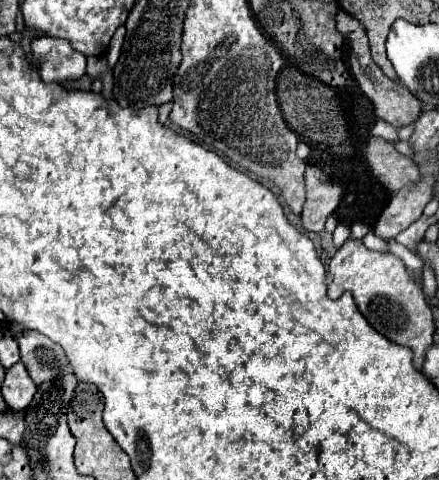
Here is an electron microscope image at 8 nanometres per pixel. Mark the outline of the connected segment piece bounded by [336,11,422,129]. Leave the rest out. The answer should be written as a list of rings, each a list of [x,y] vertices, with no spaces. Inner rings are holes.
[[[338,11],[338,17],[336,17],[336,27],[338,31],[350,39],[350,45],[352,45],[352,53],[350,53],[350,67],[352,67],[352,73],[360,85],[360,89],[364,91],[364,95],[374,103],[374,109],[376,109],[376,117],[380,117],[382,121],[390,123],[392,127],[404,127],[404,125],[412,125],[414,121],[418,121],[418,117],[422,115],[422,101],[418,101],[402,83],[396,83],[392,79],[388,79],[380,67],[372,61],[370,57],[370,45],[368,45],[368,37],[366,37],[366,31],[364,27],[358,23],[358,19],[354,19],[352,15],[348,15],[346,11]]]

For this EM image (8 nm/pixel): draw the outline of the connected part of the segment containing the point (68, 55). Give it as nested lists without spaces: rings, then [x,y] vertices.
[[[32,39],[32,53],[38,61],[40,77],[48,81],[80,79],[86,73],[86,57],[72,49],[68,41],[62,39]]]

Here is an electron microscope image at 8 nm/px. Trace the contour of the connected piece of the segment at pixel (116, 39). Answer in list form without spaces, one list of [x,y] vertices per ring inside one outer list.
[[[121,25],[116,30],[114,36],[111,39],[107,55],[108,65],[111,69],[114,68],[114,65],[116,65],[119,59],[125,36],[126,36],[126,27],[125,25]]]

